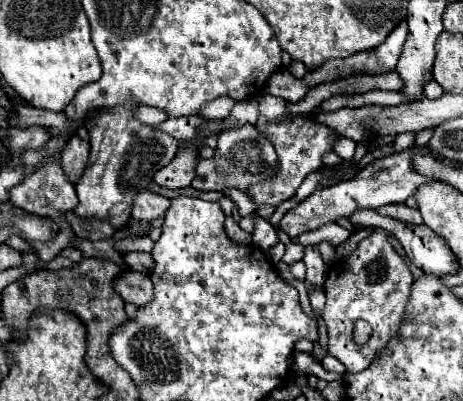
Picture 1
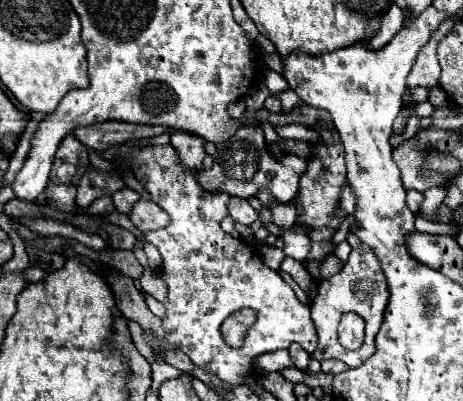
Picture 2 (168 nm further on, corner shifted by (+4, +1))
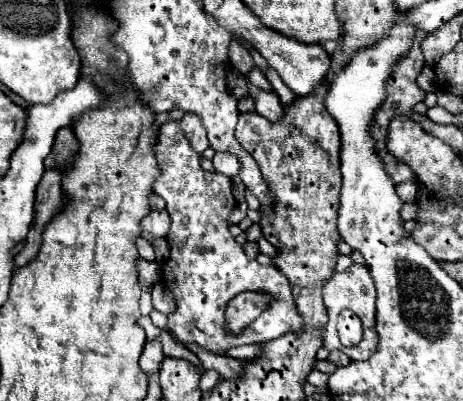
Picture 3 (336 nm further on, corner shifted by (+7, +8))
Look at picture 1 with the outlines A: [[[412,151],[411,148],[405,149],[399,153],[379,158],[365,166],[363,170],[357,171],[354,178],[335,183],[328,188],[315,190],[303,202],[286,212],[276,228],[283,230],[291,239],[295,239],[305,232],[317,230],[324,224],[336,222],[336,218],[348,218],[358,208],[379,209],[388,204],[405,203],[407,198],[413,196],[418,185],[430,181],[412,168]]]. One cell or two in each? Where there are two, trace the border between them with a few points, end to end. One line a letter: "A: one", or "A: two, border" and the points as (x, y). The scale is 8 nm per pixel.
A: one

